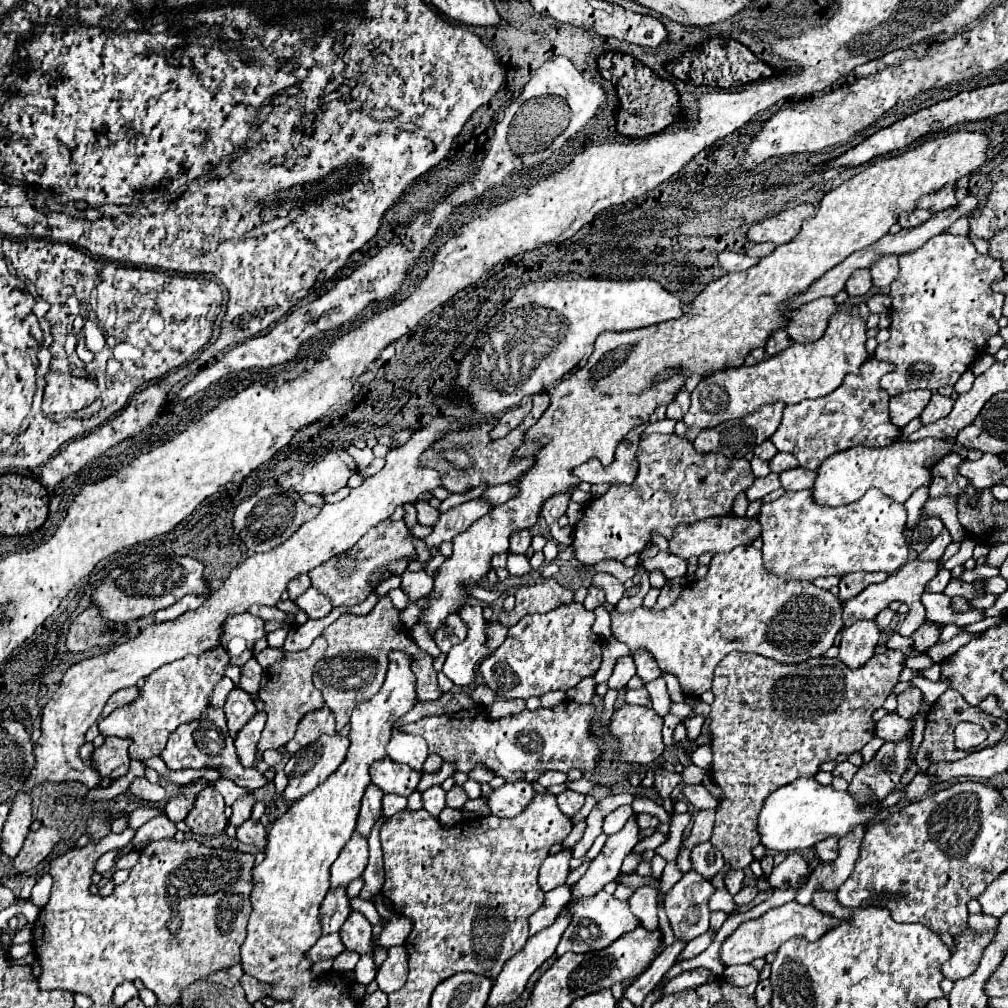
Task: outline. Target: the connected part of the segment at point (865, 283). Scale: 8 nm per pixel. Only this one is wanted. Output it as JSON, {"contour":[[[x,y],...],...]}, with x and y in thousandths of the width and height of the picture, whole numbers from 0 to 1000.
{"contour":[[[851,267],[845,271],[845,275],[839,281],[839,289],[843,293],[859,293],[865,287],[863,281],[863,267]]]}

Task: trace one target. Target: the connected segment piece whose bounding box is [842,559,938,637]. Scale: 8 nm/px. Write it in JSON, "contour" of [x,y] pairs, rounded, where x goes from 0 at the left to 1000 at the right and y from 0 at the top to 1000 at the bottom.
{"contour":[[[901,557],[899,561],[895,561],[889,568],[885,568],[877,578],[873,580],[863,580],[859,582],[851,592],[843,594],[837,598],[837,608],[835,608],[835,616],[837,616],[837,622],[843,622],[847,616],[853,616],[853,614],[867,614],[875,604],[879,604],[885,596],[893,596],[893,598],[899,598],[902,602],[902,613],[898,613],[896,619],[892,625],[892,629],[897,632],[901,632],[907,628],[915,618],[919,618],[919,604],[913,596],[915,588],[917,588],[917,580],[931,568],[931,559],[929,557]]]}

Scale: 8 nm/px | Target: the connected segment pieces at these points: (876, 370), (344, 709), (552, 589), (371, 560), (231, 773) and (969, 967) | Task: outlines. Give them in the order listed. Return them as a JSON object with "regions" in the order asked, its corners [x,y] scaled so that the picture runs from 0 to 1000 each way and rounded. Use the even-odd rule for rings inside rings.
{"regions":[[[[861,354],[853,366],[853,372],[839,372],[835,382],[815,396],[802,396],[790,402],[780,402],[778,414],[764,438],[772,447],[786,449],[794,463],[812,465],[815,455],[831,447],[839,447],[849,441],[857,443],[879,443],[893,434],[893,426],[883,420],[881,396],[883,392],[873,384],[875,372],[883,370],[887,364],[879,358]]],[[[381,590],[375,594],[373,602],[365,610],[349,610],[341,608],[329,620],[321,624],[321,634],[325,636],[325,644],[321,652],[312,662],[312,682],[315,682],[321,689],[323,699],[333,711],[333,723],[337,725],[341,719],[347,717],[349,703],[365,693],[365,668],[383,668],[385,662],[385,648],[389,644],[401,644],[409,650],[408,664],[413,670],[413,687],[415,695],[429,695],[438,689],[438,684],[433,676],[433,666],[430,662],[430,652],[425,650],[405,632],[407,628],[395,616],[395,604],[389,600],[387,592]],[[335,672],[337,672],[337,686],[335,686]]],[[[546,572],[528,582],[516,582],[512,586],[510,606],[506,610],[496,608],[494,614],[500,622],[508,622],[524,608],[544,608],[544,606],[548,606],[556,600],[563,600],[567,596],[569,596],[569,586],[563,582],[558,582],[550,572]]],[[[381,517],[375,519],[373,523],[369,523],[347,547],[333,551],[331,555],[319,559],[317,563],[312,563],[306,570],[310,574],[310,580],[319,586],[319,590],[329,594],[329,600],[357,600],[359,596],[363,596],[365,590],[371,588],[371,584],[367,582],[367,570],[371,570],[371,566],[377,566],[383,559],[395,557],[395,555],[407,555],[413,557],[413,545],[405,535],[405,525],[401,521],[401,517]]],[[[206,701],[204,709],[200,713],[179,719],[175,725],[171,725],[163,745],[159,747],[159,751],[173,765],[175,763],[214,763],[214,765],[218,765],[218,769],[222,773],[228,773],[234,779],[246,781],[246,783],[256,783],[256,781],[266,777],[260,767],[256,767],[254,763],[242,763],[236,757],[236,749],[234,749],[234,743],[232,743],[232,733],[226,729],[222,705],[212,703],[212,701]],[[210,745],[214,745],[214,747],[210,747]]],[[[964,922],[956,924],[952,930],[948,930],[950,941],[944,945],[944,949],[935,957],[937,969],[942,973],[950,973],[954,969],[960,969],[968,963],[976,939],[984,934],[986,924],[976,926],[976,928],[966,928]]]]}

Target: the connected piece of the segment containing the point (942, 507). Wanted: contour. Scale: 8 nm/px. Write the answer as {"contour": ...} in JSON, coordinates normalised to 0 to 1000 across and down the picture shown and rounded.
{"contour":[[[935,493],[935,495],[921,495],[917,505],[915,505],[915,513],[933,513],[935,519],[938,521],[938,525],[942,527],[944,537],[956,537],[958,527],[954,527],[954,521],[950,519],[948,513],[948,495],[946,493]]]}

